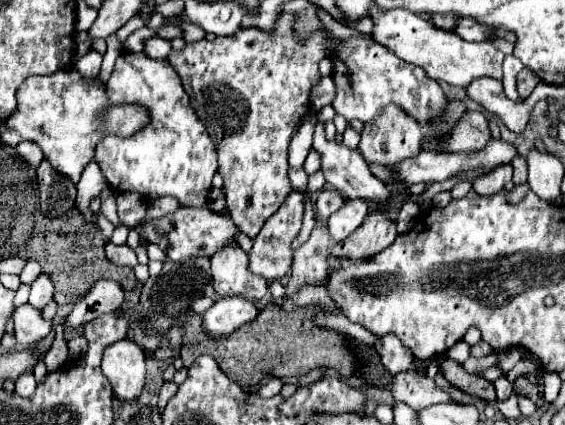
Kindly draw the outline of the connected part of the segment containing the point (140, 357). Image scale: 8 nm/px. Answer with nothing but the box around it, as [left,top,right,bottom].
[103,338,145,400]

